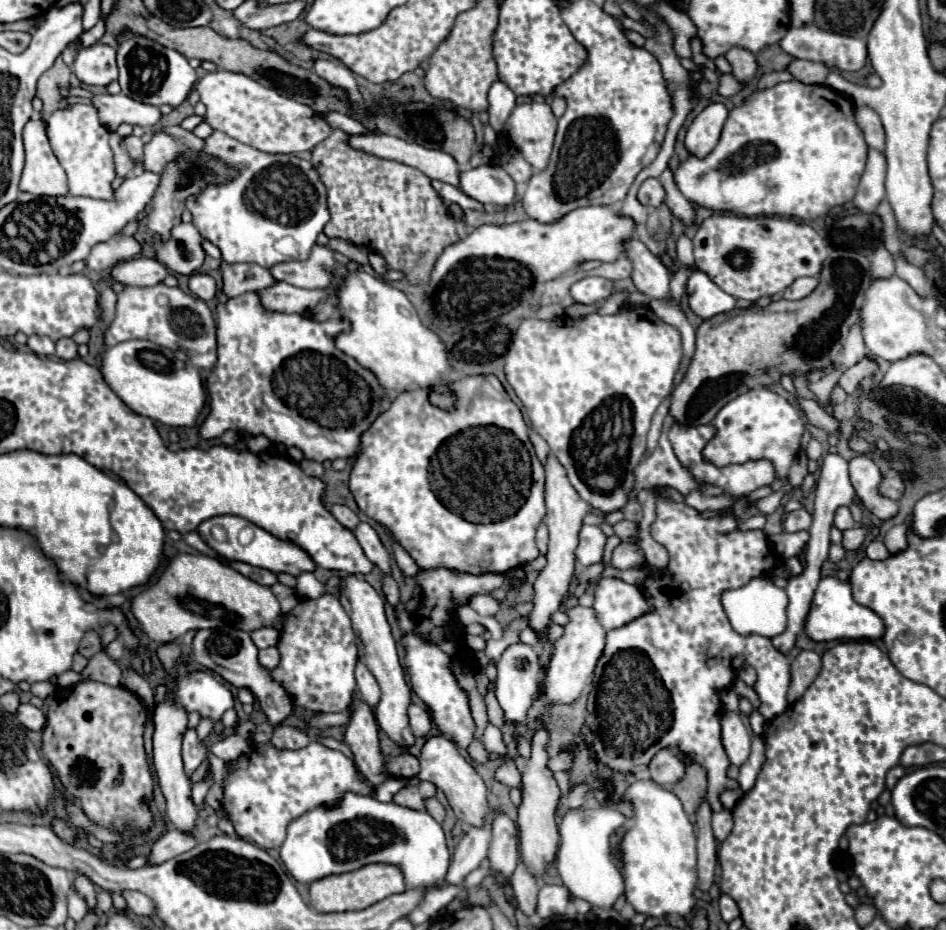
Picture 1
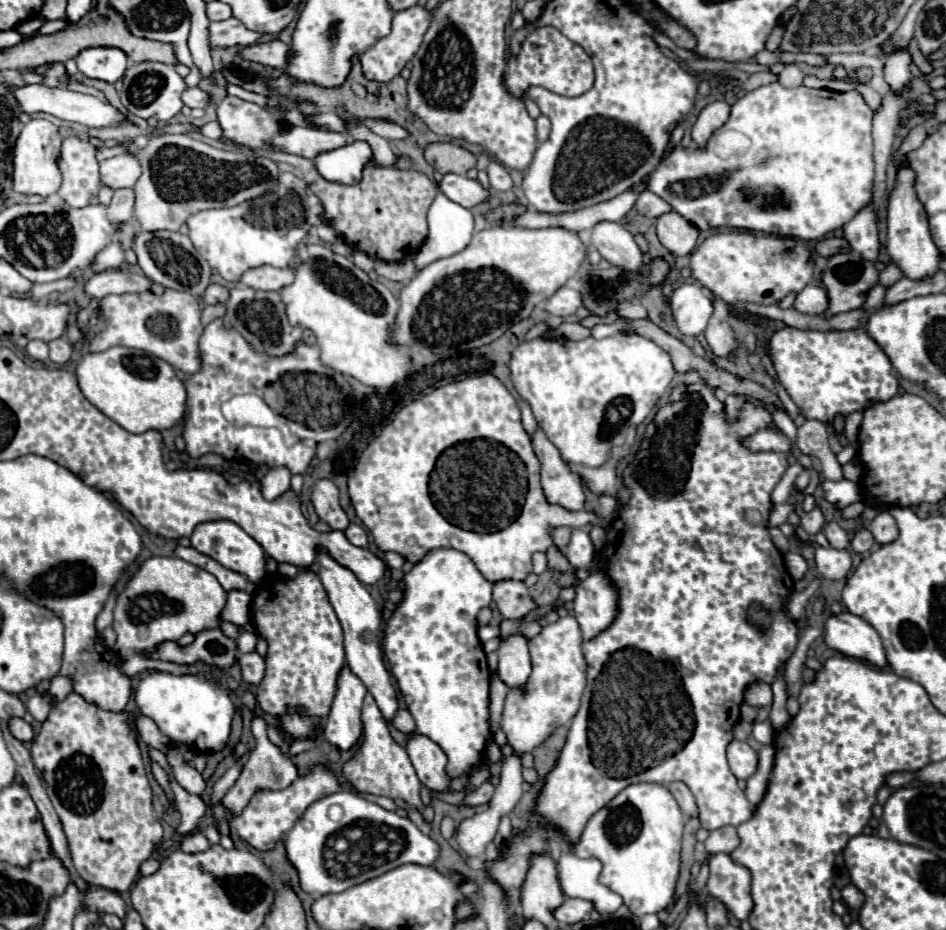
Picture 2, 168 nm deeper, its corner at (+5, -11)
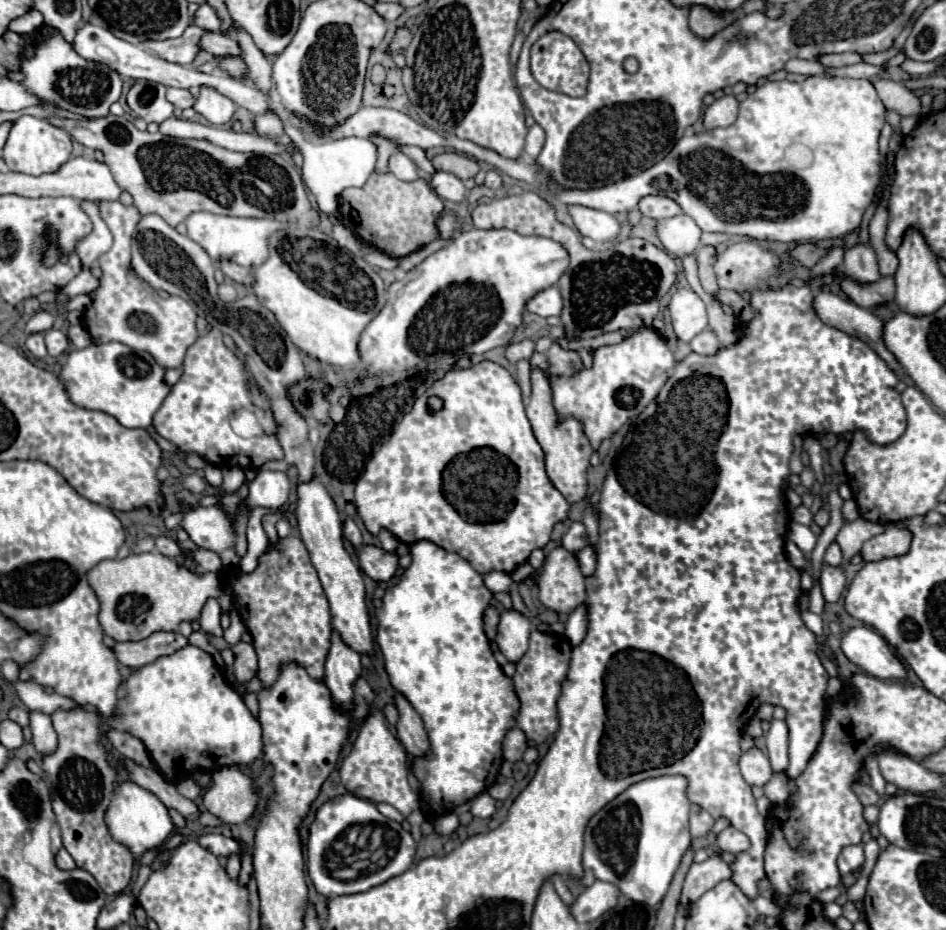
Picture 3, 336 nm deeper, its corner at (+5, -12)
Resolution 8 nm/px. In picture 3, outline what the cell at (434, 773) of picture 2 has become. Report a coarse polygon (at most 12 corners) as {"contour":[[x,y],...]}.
{"contour":[[394,692],[398,738],[412,756],[428,752],[418,712]]}

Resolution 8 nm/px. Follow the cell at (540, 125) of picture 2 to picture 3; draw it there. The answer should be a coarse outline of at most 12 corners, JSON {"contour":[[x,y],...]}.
{"contour":[[538,124],[528,130],[524,154],[536,158],[542,150],[544,130]]}

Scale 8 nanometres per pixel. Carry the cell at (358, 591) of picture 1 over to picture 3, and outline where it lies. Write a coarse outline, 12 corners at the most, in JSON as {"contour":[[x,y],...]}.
{"contour":[[320,478],[298,482],[296,520],[332,626],[372,654],[360,568]]}

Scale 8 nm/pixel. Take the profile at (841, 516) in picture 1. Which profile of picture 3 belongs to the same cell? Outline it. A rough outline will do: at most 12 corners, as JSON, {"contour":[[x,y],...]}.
{"contour":[[832,542],[824,554],[824,566],[840,566],[842,550]]}

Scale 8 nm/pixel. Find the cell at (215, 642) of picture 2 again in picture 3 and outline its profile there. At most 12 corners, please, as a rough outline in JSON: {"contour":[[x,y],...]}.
{"contour":[[180,632],[118,642],[120,664],[140,668],[180,648]]}

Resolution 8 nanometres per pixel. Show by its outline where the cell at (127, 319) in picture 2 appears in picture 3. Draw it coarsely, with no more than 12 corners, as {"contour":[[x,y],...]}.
{"contour":[[100,202],[114,234],[84,314],[92,342],[180,368],[196,312],[130,266],[134,206]]}

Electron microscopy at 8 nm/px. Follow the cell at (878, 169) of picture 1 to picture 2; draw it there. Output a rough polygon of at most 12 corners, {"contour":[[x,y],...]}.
{"contour":[[870,203],[850,223],[844,237],[868,261],[878,257],[878,227]]}

